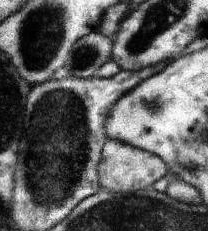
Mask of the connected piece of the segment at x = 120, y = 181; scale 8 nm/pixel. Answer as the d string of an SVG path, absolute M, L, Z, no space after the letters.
M109 138L103 145L101 162L98 164L98 175L101 188L109 192L132 194L152 187L153 183L161 180L167 172L169 170L165 161L159 156Z

